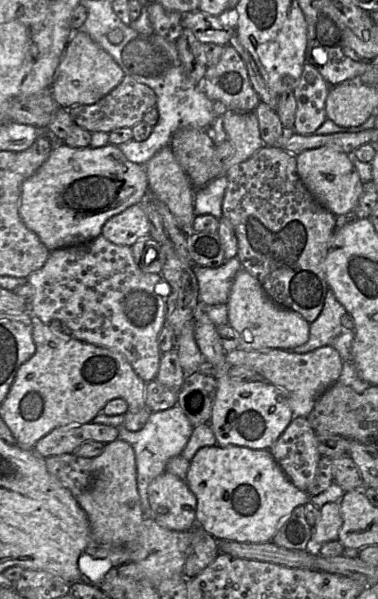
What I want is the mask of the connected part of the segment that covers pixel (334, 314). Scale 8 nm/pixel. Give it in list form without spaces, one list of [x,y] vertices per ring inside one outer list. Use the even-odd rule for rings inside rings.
[[[328,289],[319,316],[310,323],[308,341],[301,346],[286,351],[304,354],[317,348],[331,346],[331,342],[343,331],[341,317],[346,313],[345,308],[338,302],[333,291]]]

